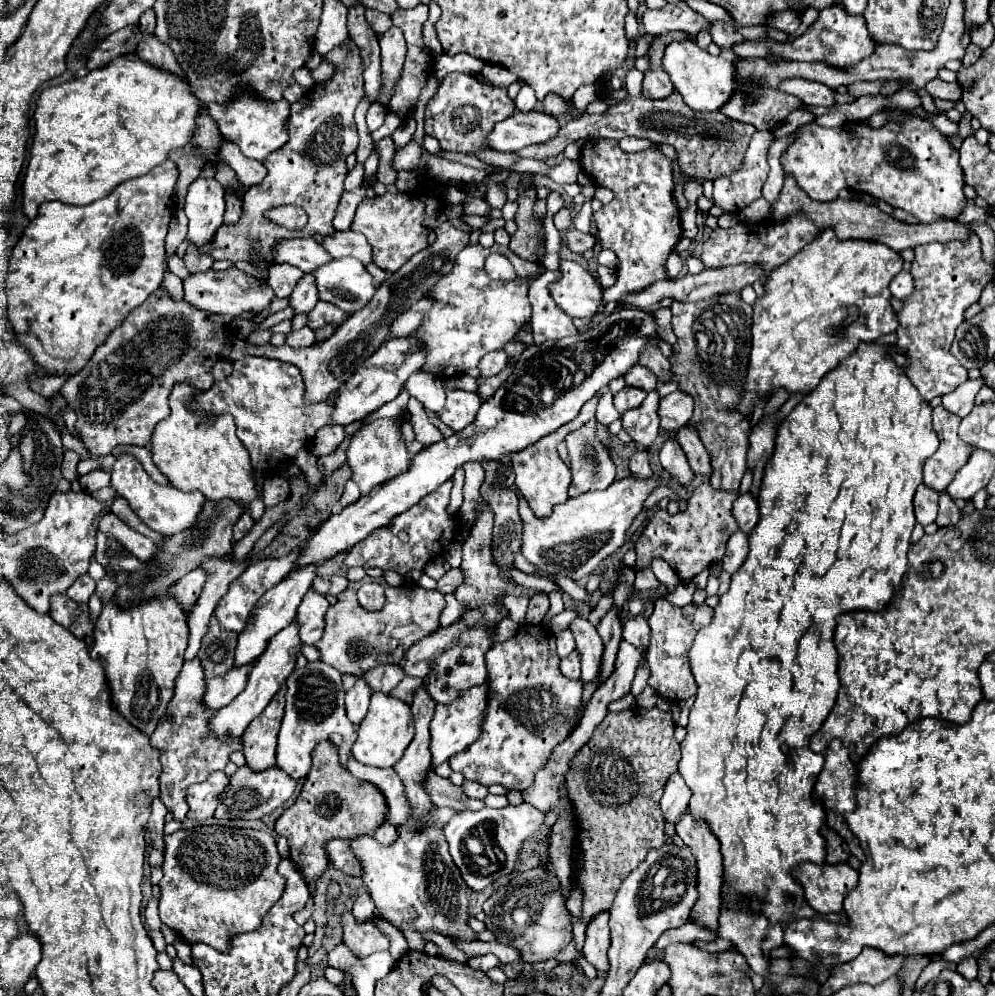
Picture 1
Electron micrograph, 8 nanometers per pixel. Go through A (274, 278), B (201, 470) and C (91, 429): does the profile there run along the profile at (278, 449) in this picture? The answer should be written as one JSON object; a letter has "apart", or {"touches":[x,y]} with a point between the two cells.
{"A":"apart","B":{"touches":[235,427]},"C":{"touches":[207,388]}}

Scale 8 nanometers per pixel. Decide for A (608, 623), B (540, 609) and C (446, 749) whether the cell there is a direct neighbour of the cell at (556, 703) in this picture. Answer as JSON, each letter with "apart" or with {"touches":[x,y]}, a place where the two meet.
{"A":{"touches":[582,697]},"B":{"touches":[532,623]},"C":{"touches":[478,737]}}

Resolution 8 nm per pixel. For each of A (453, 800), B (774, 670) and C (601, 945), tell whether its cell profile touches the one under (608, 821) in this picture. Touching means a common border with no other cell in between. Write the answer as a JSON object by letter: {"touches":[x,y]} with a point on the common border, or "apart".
{"A":"apart","B":{"touches":[679,758]},"C":{"touches":[588,923]}}

